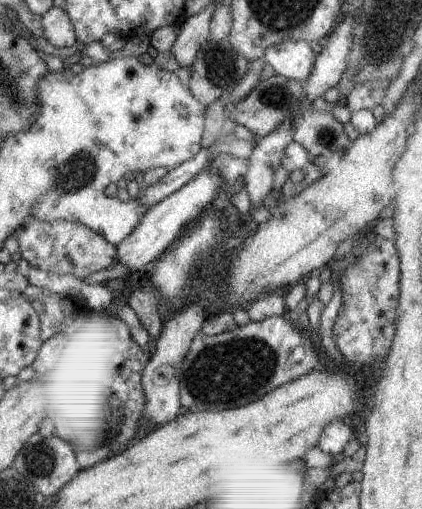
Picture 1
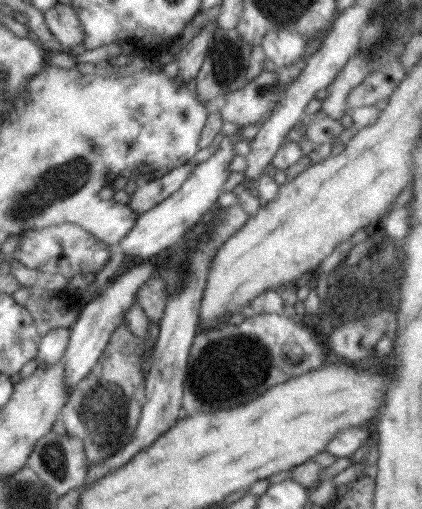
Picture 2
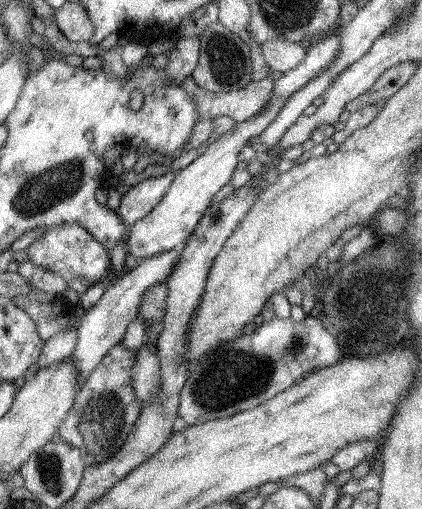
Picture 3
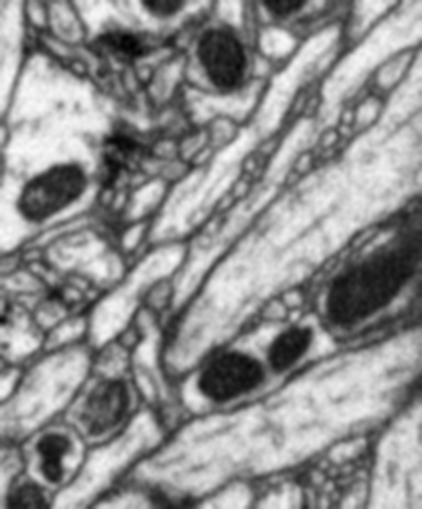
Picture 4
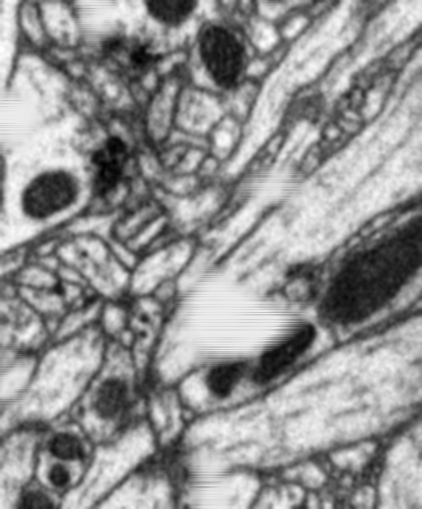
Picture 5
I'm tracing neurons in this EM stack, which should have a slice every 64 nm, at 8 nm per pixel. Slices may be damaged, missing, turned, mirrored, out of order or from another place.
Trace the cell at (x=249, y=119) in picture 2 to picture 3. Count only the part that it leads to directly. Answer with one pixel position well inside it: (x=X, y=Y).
(x=242, y=104)

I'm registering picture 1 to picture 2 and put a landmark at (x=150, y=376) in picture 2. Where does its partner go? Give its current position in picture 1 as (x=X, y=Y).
(x=147, y=379)

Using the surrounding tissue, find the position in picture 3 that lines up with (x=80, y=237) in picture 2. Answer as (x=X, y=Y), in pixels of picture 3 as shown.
(x=81, y=238)

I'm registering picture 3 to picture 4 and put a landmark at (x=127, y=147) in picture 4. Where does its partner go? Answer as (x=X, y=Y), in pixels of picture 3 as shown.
(x=124, y=149)

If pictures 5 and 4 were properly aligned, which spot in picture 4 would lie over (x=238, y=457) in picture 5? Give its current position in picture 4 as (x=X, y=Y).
(x=242, y=461)

